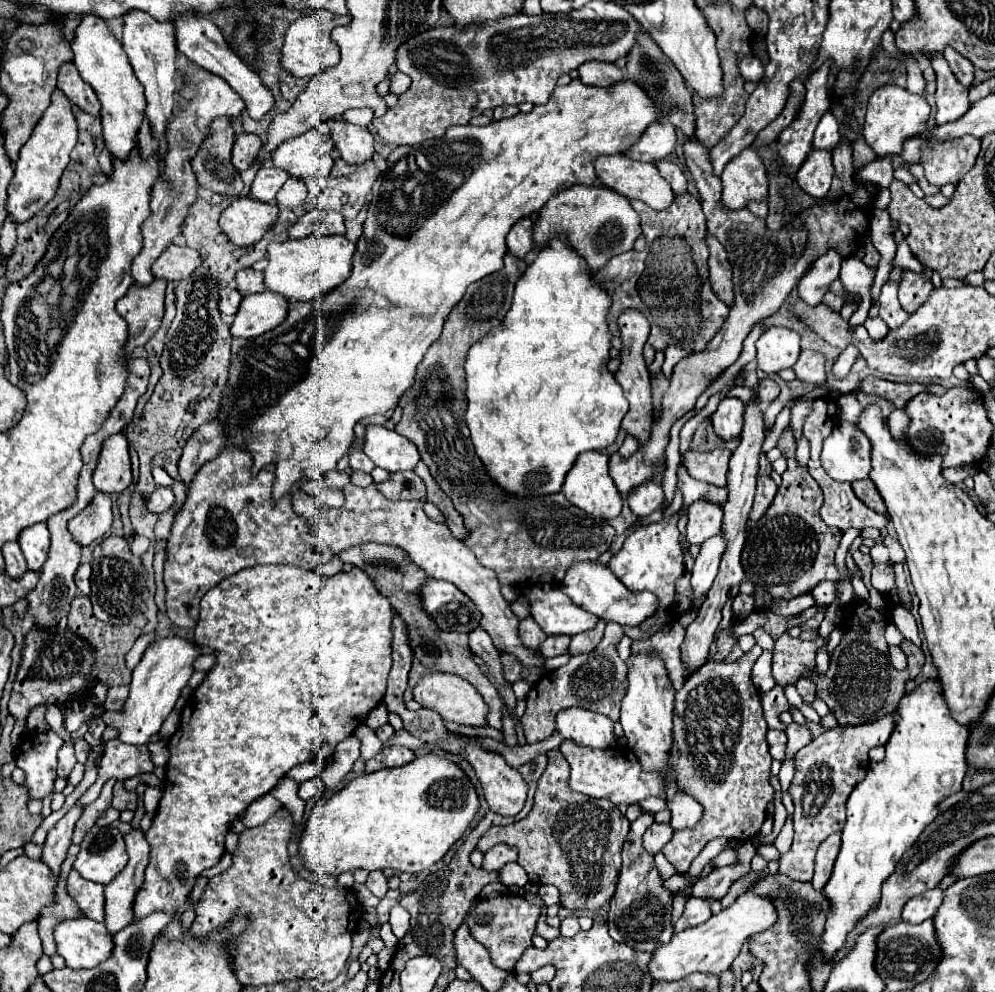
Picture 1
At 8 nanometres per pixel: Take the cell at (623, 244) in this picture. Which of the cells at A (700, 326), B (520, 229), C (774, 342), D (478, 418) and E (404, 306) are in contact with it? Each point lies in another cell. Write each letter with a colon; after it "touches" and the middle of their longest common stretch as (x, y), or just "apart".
A: touches (638, 214)
B: touches (533, 235)
C: apart
D: touches (573, 249)
E: touches (564, 189)

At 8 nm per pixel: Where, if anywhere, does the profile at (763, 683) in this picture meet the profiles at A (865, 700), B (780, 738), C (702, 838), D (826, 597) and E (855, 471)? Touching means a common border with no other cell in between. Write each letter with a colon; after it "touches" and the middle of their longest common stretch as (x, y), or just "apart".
A: apart
B: apart
C: touches (751, 672)
D: apart
E: apart

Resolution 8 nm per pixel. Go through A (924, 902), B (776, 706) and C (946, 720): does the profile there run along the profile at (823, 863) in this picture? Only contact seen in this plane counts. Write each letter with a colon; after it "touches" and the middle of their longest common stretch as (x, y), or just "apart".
A: apart
B: apart
C: touches (834, 863)

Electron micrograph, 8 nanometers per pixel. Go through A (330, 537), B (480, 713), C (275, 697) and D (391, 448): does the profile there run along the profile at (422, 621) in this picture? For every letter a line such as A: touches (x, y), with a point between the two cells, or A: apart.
A: touches (394, 546)
B: touches (471, 685)
C: touches (388, 598)
D: apart

